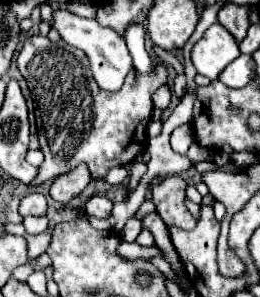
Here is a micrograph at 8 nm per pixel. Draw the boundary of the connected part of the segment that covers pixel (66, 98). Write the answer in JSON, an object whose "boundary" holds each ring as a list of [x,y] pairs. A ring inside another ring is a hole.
{"boundary":[[[33,36],[19,52],[17,66],[35,102],[39,142],[45,154],[39,174],[35,176],[33,184],[29,184],[31,188],[73,170],[79,162],[89,166],[93,180],[101,180],[109,168],[133,162],[139,150],[143,152],[147,148],[147,124],[153,112],[151,96],[167,82],[163,64],[153,62],[153,70],[147,76],[131,70],[123,88],[111,94],[97,88],[97,82],[89,70],[89,60],[83,52],[65,44],[63,40],[55,42],[53,46],[49,38]],[[137,128],[141,128],[139,142],[135,140]]]}

